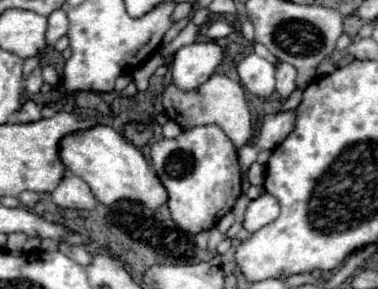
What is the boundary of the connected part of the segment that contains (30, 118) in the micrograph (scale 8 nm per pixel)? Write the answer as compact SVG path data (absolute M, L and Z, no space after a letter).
M27 101L21 109L19 109L19 121L21 123L33 123L41 119L41 109L35 101Z

